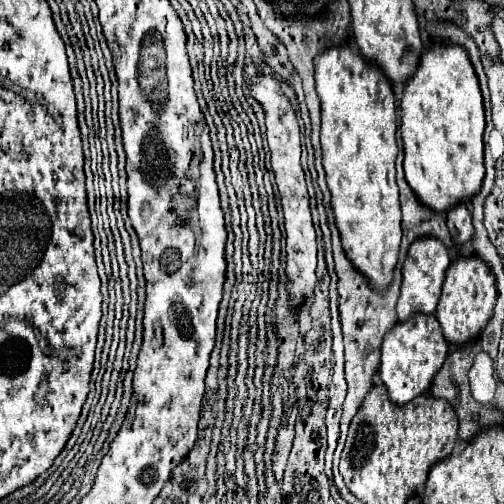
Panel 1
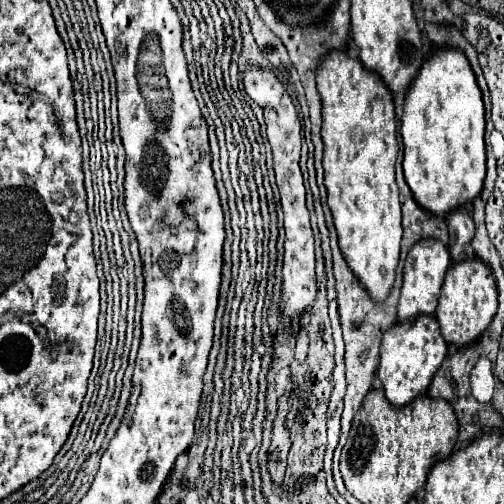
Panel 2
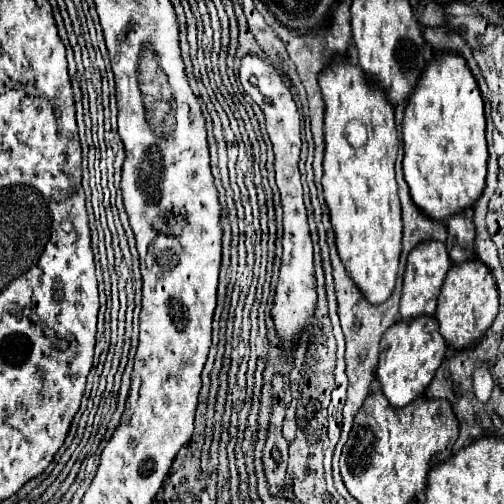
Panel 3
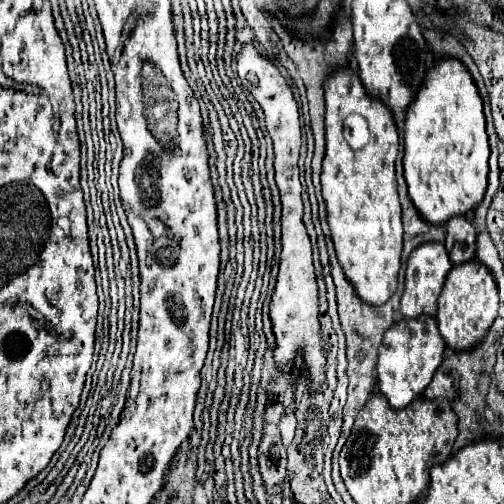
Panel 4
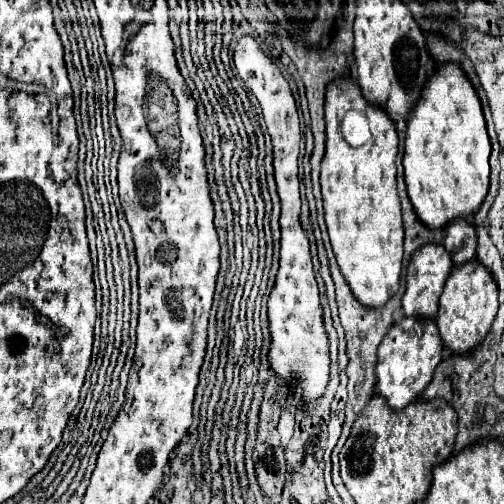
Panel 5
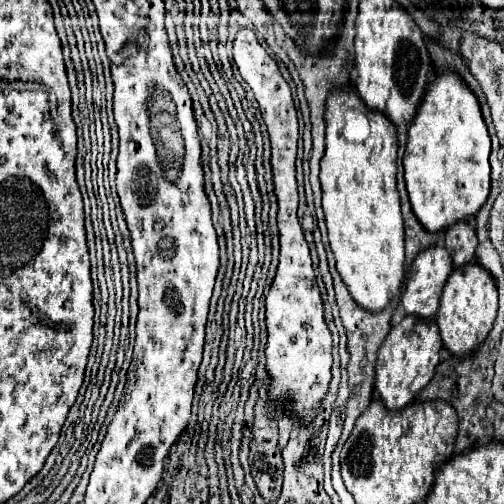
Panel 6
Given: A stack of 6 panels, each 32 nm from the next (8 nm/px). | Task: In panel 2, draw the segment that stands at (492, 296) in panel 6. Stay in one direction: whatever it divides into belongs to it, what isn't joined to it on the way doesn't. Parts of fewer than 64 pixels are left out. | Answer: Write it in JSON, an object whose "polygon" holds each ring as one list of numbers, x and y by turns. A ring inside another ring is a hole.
{"polygon":[[480,258,454,262,446,272,446,280,442,284,442,294,436,308,436,320,440,322,440,332,444,340,454,346,472,344,492,322,496,308,498,292,490,268,484,262,480,262]]}

